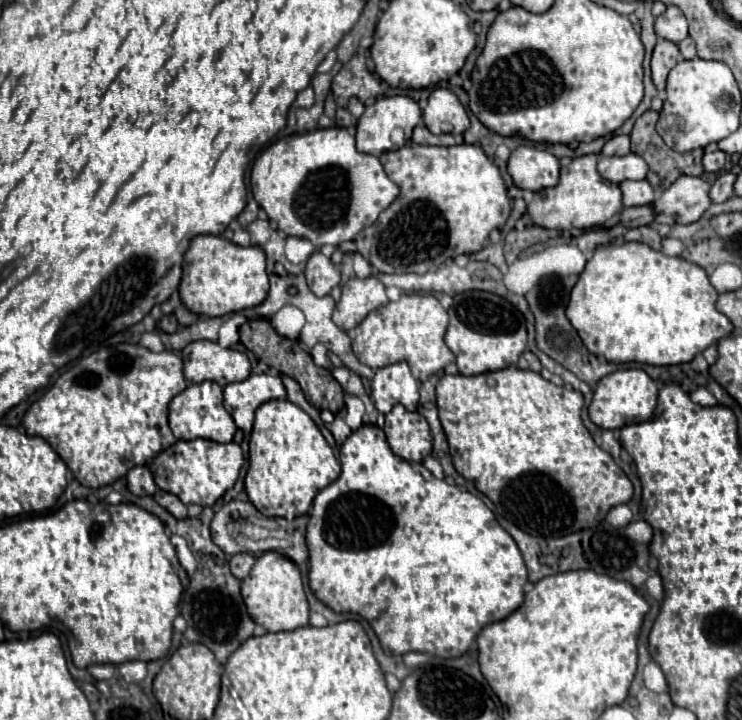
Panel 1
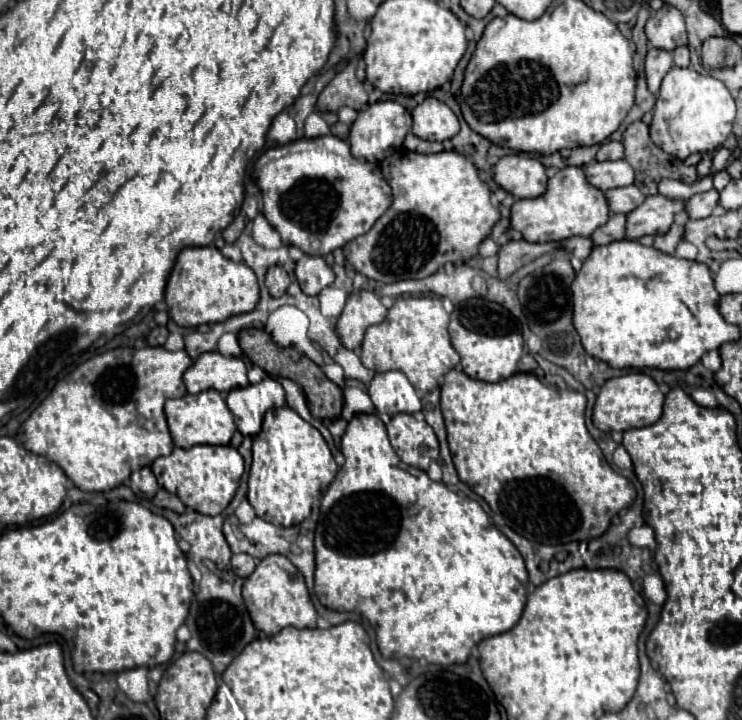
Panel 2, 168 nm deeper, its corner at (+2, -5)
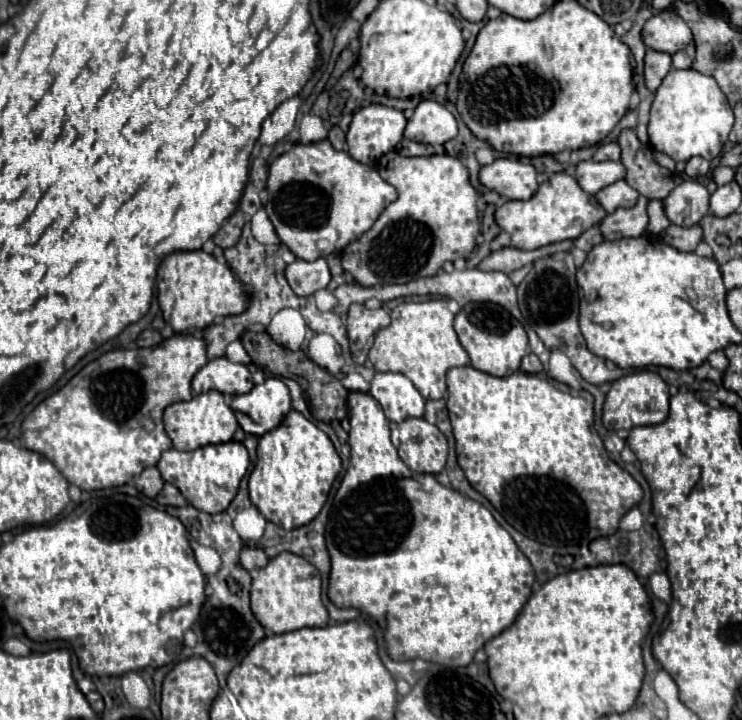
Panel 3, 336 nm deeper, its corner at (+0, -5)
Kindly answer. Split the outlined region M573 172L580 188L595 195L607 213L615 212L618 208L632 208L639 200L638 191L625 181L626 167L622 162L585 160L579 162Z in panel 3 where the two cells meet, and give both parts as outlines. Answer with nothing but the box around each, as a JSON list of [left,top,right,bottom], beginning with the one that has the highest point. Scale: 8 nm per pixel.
[[573,159,626,195],[595,180,640,213]]

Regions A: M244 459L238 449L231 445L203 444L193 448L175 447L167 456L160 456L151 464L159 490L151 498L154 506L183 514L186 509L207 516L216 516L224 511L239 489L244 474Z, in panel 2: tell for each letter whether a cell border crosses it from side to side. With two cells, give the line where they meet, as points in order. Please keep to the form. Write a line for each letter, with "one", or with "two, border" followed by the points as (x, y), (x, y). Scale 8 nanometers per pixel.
A: two, border (159, 487), (164, 487), (173, 493), (188, 507)

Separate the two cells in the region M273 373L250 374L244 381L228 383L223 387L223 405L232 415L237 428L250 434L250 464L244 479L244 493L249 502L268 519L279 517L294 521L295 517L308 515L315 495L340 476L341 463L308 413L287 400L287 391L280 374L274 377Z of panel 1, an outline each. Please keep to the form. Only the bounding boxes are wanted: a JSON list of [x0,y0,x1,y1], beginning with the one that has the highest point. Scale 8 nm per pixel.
[[223,372,287,434],[244,399,341,521]]

